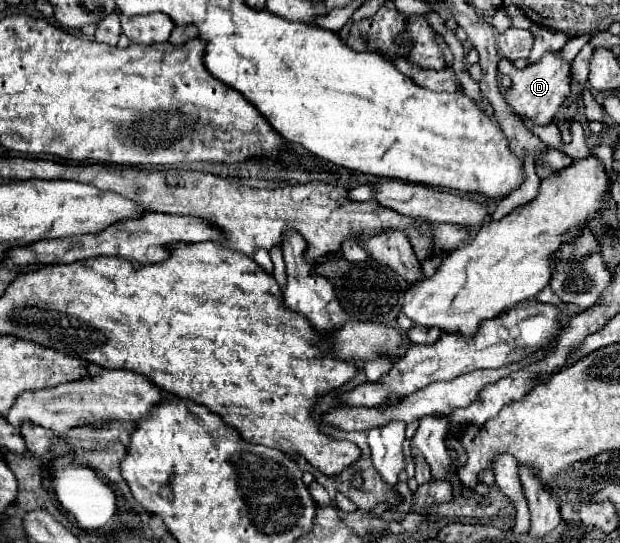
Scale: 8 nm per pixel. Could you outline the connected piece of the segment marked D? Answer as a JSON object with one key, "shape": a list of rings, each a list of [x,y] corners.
{"shape":[[[557,52],[543,56],[539,62],[517,70],[507,58],[499,60],[499,72],[507,74],[513,80],[513,86],[505,92],[505,102],[513,108],[513,112],[521,120],[529,120],[535,126],[547,126],[553,122],[555,112],[565,102],[569,90],[571,90],[571,64],[565,60],[559,60]]]}

